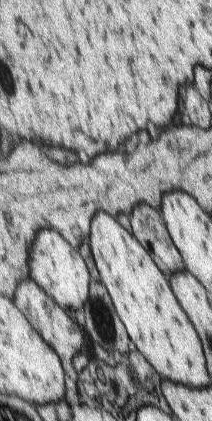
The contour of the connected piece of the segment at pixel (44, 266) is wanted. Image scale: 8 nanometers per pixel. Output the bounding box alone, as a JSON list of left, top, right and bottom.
[30,230,91,313]

